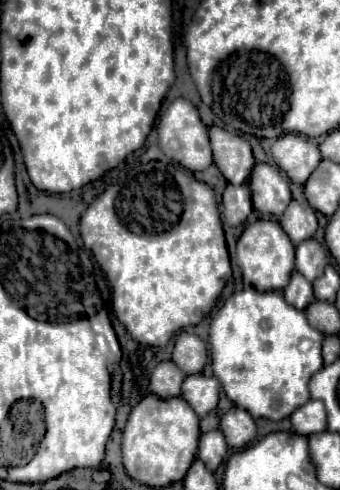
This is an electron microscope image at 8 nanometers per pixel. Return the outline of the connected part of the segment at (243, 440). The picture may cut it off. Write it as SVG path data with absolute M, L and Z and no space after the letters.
M232 407L220 421L220 431L226 437L226 443L234 449L246 447L256 437L256 423L248 411Z

